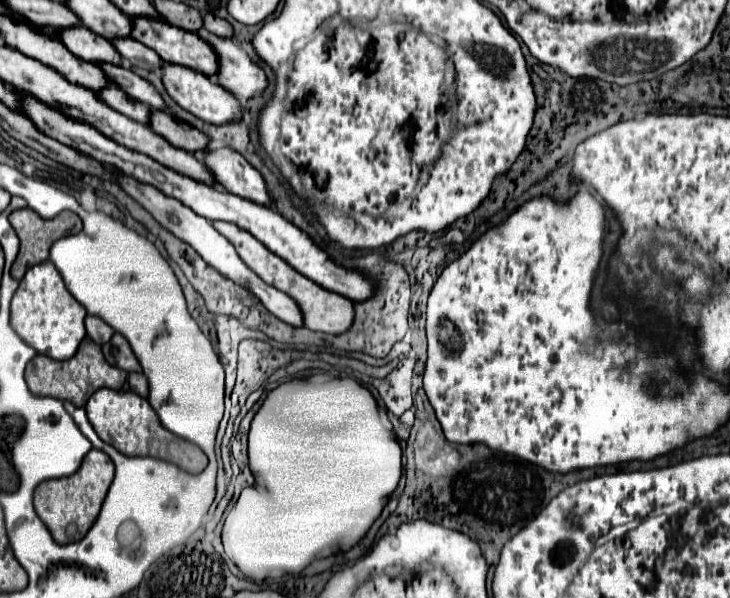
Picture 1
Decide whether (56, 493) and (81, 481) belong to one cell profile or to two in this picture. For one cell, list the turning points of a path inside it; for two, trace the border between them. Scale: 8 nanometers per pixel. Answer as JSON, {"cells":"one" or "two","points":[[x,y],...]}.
{"cells":"one","points":[[73,498]]}

